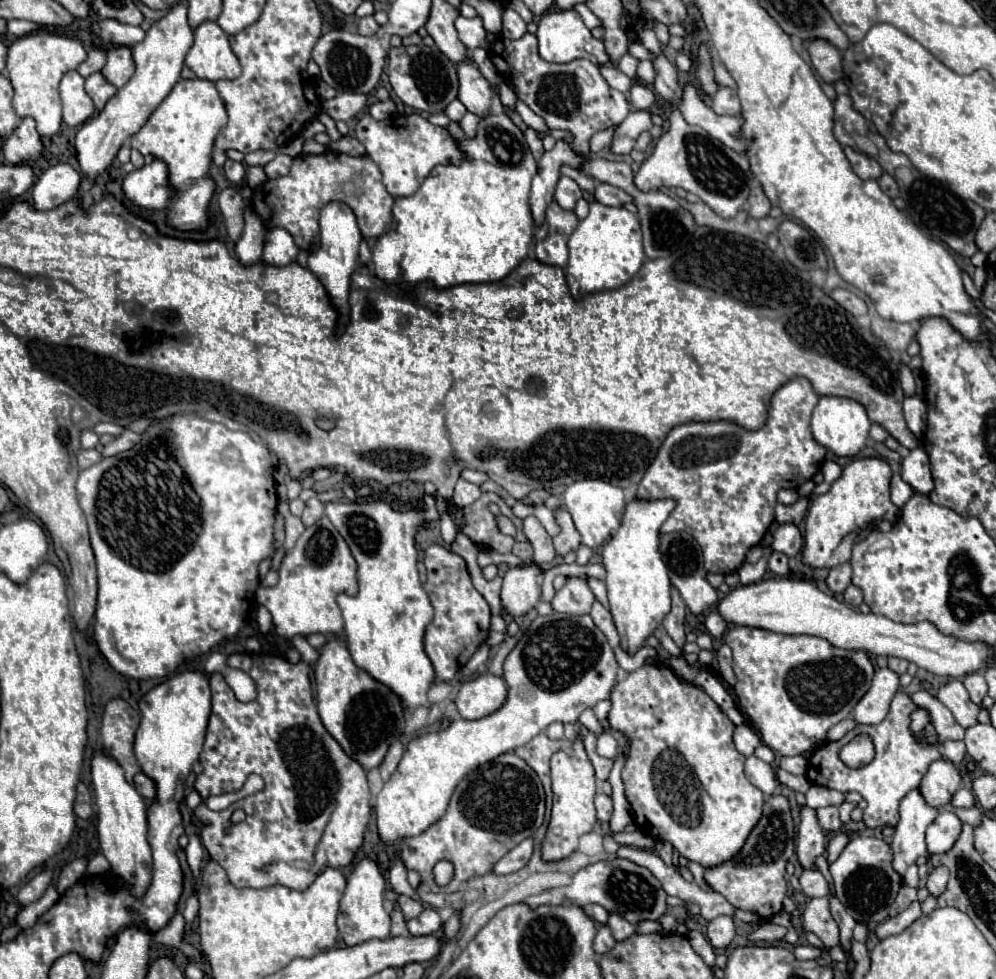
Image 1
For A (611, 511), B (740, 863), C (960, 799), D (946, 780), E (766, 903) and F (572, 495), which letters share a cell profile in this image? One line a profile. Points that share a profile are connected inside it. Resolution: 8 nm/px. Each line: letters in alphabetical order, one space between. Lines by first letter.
A F
B E
C
D

